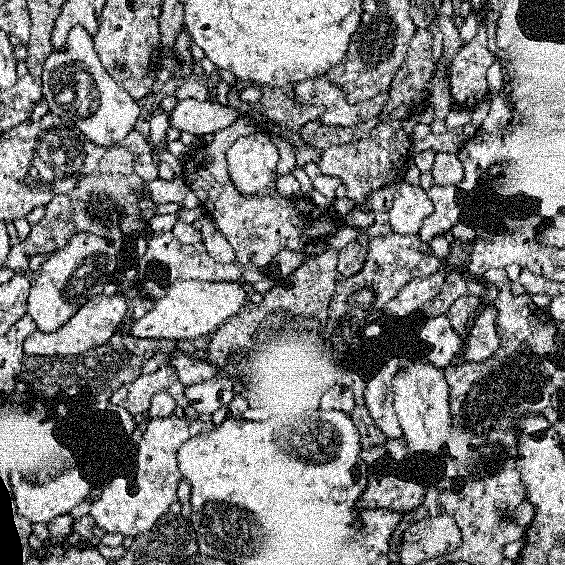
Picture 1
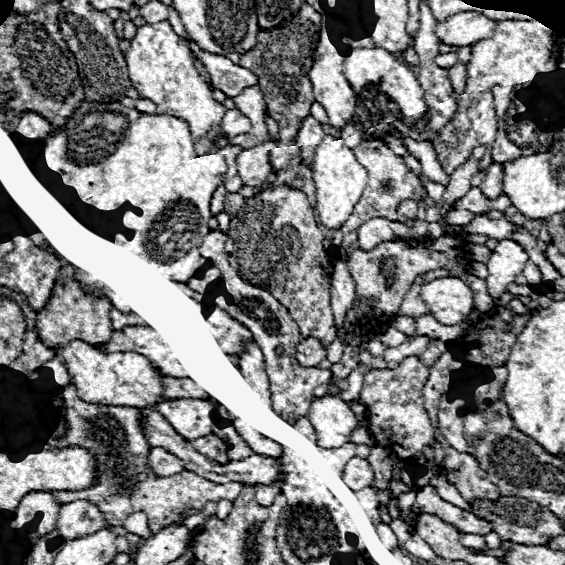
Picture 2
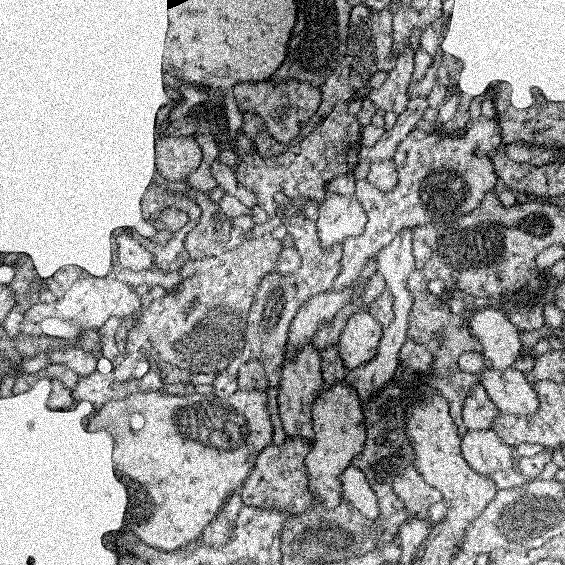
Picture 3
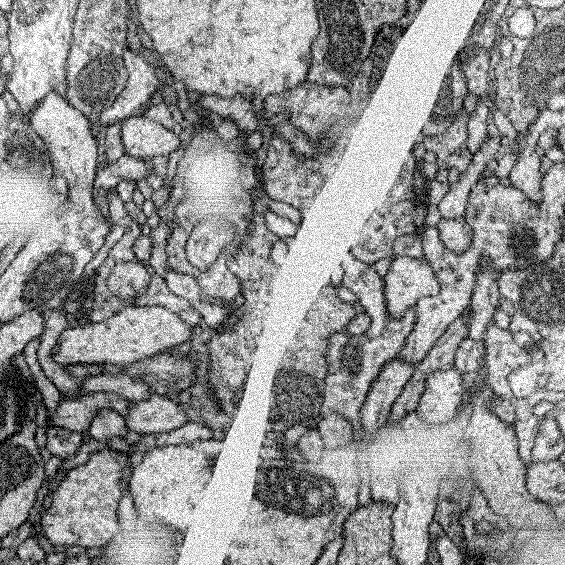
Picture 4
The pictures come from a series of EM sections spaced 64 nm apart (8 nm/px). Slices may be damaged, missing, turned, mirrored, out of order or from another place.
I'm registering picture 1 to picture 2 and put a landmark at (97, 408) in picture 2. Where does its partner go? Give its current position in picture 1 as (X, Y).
(459, 426)

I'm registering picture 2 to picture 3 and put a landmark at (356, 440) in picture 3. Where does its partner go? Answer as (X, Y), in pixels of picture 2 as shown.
(87, 391)

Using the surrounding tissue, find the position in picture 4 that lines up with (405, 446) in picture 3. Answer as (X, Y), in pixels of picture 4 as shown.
(477, 488)

